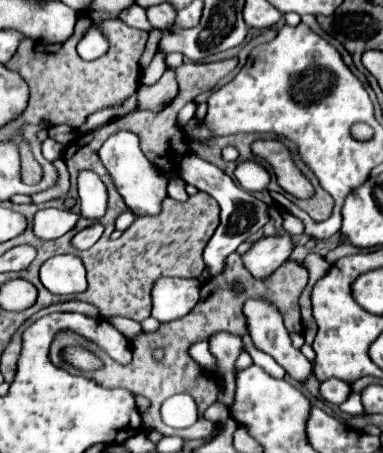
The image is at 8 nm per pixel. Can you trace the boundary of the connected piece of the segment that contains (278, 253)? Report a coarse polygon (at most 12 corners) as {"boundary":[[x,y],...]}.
{"boundary":[[290,236],[260,238],[244,256],[256,278],[266,278],[290,258]]}

